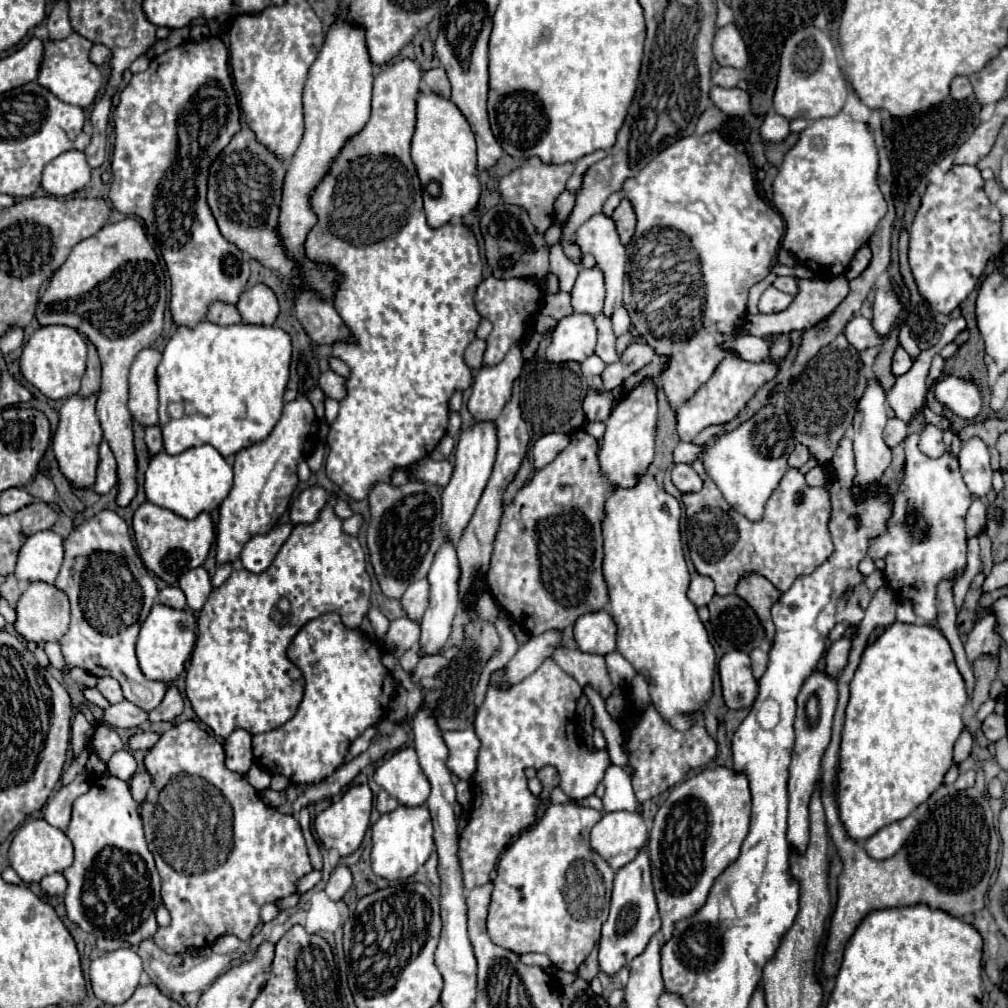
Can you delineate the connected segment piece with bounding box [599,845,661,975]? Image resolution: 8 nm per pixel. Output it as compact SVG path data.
M647 845L641 849L641 855L627 863L615 873L613 881L613 899L609 919L603 923L601 941L599 941L599 965L607 975L617 975L617 971L629 963L633 957L645 951L649 939L659 931L661 919L657 911L657 901L651 881L651 861Z

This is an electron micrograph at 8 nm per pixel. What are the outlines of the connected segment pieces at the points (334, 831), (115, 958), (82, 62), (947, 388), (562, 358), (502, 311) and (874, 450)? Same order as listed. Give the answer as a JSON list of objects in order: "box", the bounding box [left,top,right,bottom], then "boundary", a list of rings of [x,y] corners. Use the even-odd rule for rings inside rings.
[{"box":[315,785,373,857],"boundary":[[[351,785],[339,801],[331,803],[325,811],[321,811],[315,817],[315,831],[319,835],[319,839],[323,841],[323,845],[327,849],[335,847],[339,851],[341,857],[351,855],[353,851],[359,849],[363,835],[369,827],[369,817],[371,817],[371,807],[373,807],[373,793],[369,789],[369,785]]]},{"box":[89,949,143,1005],"boundary":[[[131,949],[103,953],[91,963],[89,971],[95,997],[107,1005],[125,1003],[139,987],[141,971],[143,971],[141,957]]]},{"box":[37,33,103,109],"boundary":[[[71,33],[69,37],[61,39],[61,41],[53,41],[47,39],[43,41],[43,61],[39,67],[39,75],[37,75],[37,83],[49,91],[53,91],[53,95],[57,95],[57,99],[69,103],[69,105],[77,105],[81,109],[87,109],[95,103],[101,85],[103,85],[103,77],[97,69],[95,63],[89,61],[89,49],[93,47],[93,43],[89,43],[89,39]]]},{"box":[935,375,981,419],"boundary":[[[949,375],[937,381],[935,399],[963,419],[975,419],[981,411],[981,393],[971,379]]]},{"box":[545,313,597,363],"boundary":[[[573,313],[557,323],[545,357],[549,359],[549,363],[583,363],[589,355],[593,355],[595,339],[597,329],[593,317]]]},{"box":[475,275,541,365],"boundary":[[[491,275],[477,287],[475,307],[481,317],[493,323],[493,331],[487,337],[487,349],[483,355],[485,365],[497,365],[513,343],[523,341],[527,327],[529,327],[529,319],[537,315],[539,305],[541,305],[541,289],[537,287],[537,283],[529,279],[507,279],[505,281],[505,279],[495,279]]]},{"box":[853,379,891,493],"boundary":[[[869,379],[863,397],[857,403],[857,411],[853,417],[853,449],[857,461],[857,475],[855,475],[855,493],[867,489],[869,485],[877,483],[891,463],[891,449],[883,441],[883,429],[887,423],[887,405],[885,405],[885,389],[877,379]]]}]

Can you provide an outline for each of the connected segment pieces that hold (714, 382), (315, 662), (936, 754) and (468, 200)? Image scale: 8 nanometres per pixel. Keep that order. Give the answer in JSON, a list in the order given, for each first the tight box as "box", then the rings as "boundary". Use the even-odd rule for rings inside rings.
[{"box":[675,335,791,441],"boundary":[[[777,335],[771,341],[769,355],[759,363],[745,361],[737,351],[727,353],[725,359],[717,365],[717,371],[705,383],[705,387],[699,387],[693,397],[689,397],[685,403],[681,403],[681,407],[677,407],[675,419],[677,419],[679,439],[681,441],[691,441],[705,427],[729,423],[731,419],[735,419],[739,415],[739,411],[743,411],[747,401],[757,393],[757,389],[763,387],[765,383],[769,383],[771,379],[775,379],[775,375],[779,371],[779,363],[785,359],[789,349],[791,349],[789,337],[787,335]]]},{"box":[253,613,397,783],"boundary":[[[325,613],[317,619],[305,623],[299,633],[293,637],[287,657],[305,679],[305,695],[303,701],[283,727],[253,735],[253,757],[255,763],[271,775],[285,775],[293,783],[319,783],[329,777],[341,763],[351,743],[371,725],[377,725],[389,707],[389,701],[397,689],[395,679],[389,669],[381,663],[381,655],[385,653],[383,645],[375,643],[361,629],[349,629],[343,625],[337,613]]]},{"box":[837,623,967,841],"boundary":[[[893,623],[875,643],[867,645],[863,655],[861,655],[861,663],[855,671],[855,677],[851,681],[851,699],[847,705],[847,713],[845,713],[845,727],[843,727],[843,737],[841,737],[841,747],[839,747],[839,773],[837,773],[837,803],[839,803],[839,817],[843,821],[843,827],[847,831],[849,839],[857,839],[857,841],[865,841],[869,839],[869,835],[875,835],[881,827],[899,821],[903,817],[907,817],[913,809],[917,809],[921,803],[925,803],[929,799],[929,795],[939,789],[939,785],[943,783],[945,773],[949,771],[949,767],[953,765],[953,745],[957,741],[957,737],[963,731],[963,707],[967,703],[967,693],[965,693],[965,683],[963,677],[955,665],[955,657],[953,651],[949,647],[949,641],[943,637],[943,633],[935,627],[929,625],[905,625],[905,623]]]},{"box":[411,93,481,227],"boundary":[[[435,93],[417,97],[417,127],[411,157],[423,187],[423,203],[429,227],[441,227],[471,213],[481,199],[481,181],[475,157],[475,137],[463,113]]]}]

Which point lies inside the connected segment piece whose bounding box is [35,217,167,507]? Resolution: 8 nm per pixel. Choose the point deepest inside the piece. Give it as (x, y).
(112, 289)

